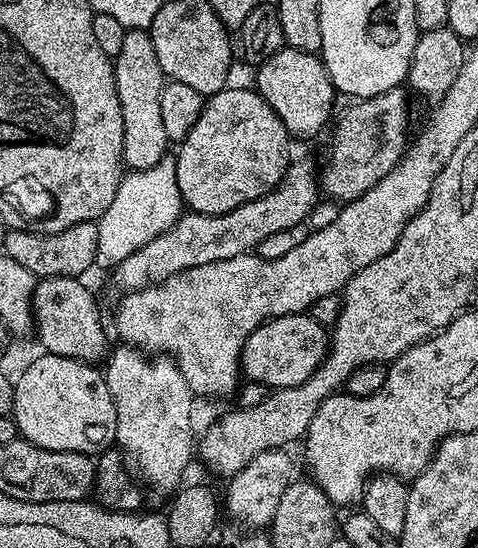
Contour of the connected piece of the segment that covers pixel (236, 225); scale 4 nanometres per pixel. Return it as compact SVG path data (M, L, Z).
M292 161L283 173L283 179L269 192L265 192L265 196L249 204L241 204L241 208L233 208L233 212L184 213L173 224L173 228L161 232L157 240L149 240L145 248L133 252L133 256L125 256L125 260L115 266L115 286L119 292L143 290L146 286L164 282L177 272L185 272L201 264L217 264L217 260L233 260L233 256L258 251L261 240L273 236L273 232L304 225L308 221L306 218L314 212L319 198L321 182L317 177L317 166L311 162Z

